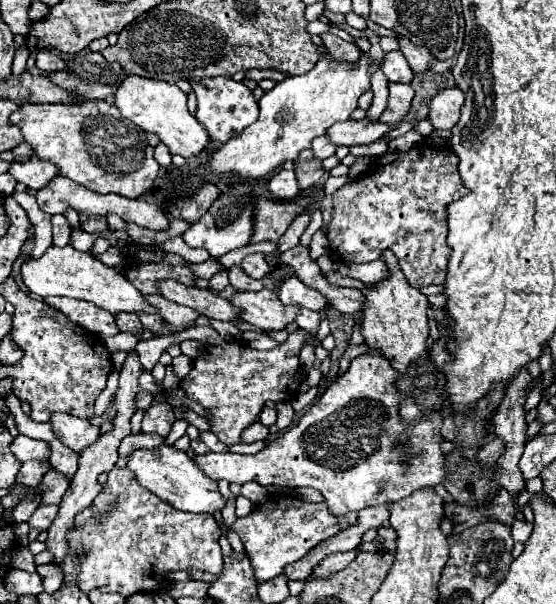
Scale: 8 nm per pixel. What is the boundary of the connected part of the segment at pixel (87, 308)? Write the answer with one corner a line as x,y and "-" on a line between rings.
49,297
49,299
45,299
45,303
59,309
73,323
85,327
91,333
97,333
101,338
119,333
119,329
115,325
115,317
109,311
105,311
93,303
75,301
75,299
67,299
67,297

